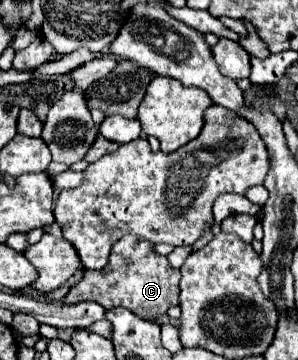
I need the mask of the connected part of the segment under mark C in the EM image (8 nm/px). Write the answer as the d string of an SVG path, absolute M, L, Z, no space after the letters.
M136 236L120 238L110 254L110 262L104 270L84 270L80 282L76 282L66 294L66 304L76 304L84 300L92 300L108 308L126 308L144 320L154 320L170 306L180 304L180 270L174 270L166 256L154 252L154 244L146 240L138 240Z

